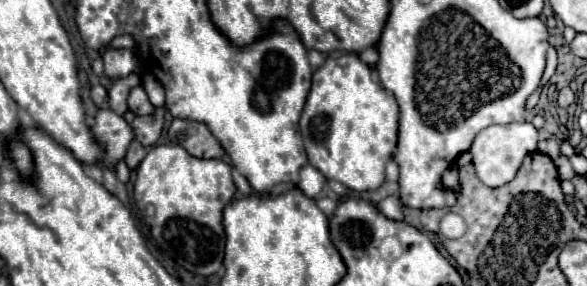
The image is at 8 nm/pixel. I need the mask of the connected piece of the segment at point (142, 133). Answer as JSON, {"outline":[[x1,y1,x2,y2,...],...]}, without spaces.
{"outline":[[156,107,156,111,152,115,146,117,136,117,132,121,132,129,136,133,136,139,144,145,144,147,152,147,164,127,164,107]]}

